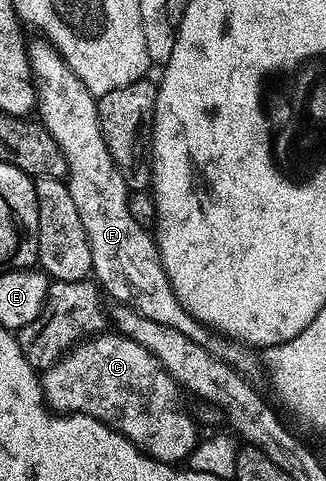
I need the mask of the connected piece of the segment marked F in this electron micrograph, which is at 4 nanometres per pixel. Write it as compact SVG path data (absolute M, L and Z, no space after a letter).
M29 39L27 46L32 80L36 83L38 120L52 135L54 142L58 142L66 158L66 183L70 198L74 198L74 206L78 206L78 218L82 218L86 238L90 242L95 283L109 297L112 295L119 305L133 308L152 322L162 322L162 326L174 326L174 330L186 334L186 338L194 338L198 346L210 350L210 354L229 364L241 375L255 377L255 372L262 368L257 349L229 340L219 332L207 328L205 324L195 320L176 297L170 278L166 276L166 270L160 261L160 251L156 249L153 233L138 226L138 222L134 222L134 218L130 216L130 189L102 138L96 109L97 97L92 96L86 86L82 86L78 74L70 70L68 63L60 57L60 52L49 40L35 39Z

